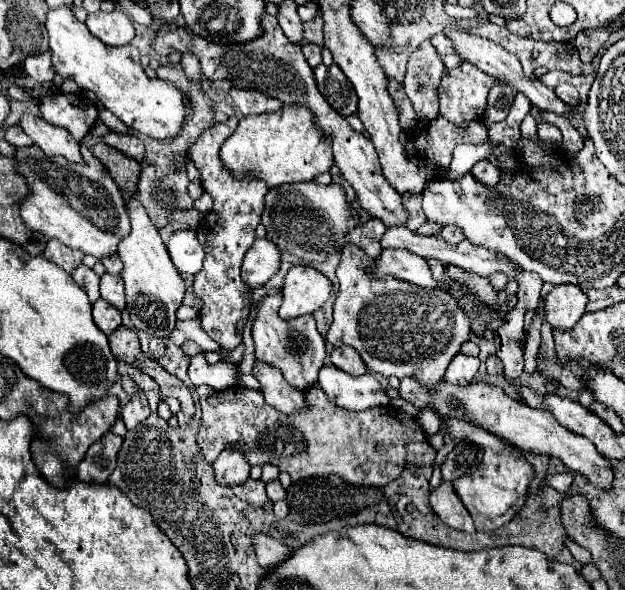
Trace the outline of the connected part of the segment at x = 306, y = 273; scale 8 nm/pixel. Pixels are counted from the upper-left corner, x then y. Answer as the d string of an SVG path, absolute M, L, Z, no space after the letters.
M294 266L284 278L280 316L290 320L296 316L312 314L322 308L332 290L332 282L322 272L308 266Z

